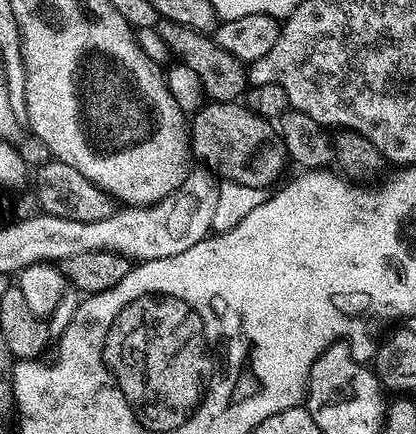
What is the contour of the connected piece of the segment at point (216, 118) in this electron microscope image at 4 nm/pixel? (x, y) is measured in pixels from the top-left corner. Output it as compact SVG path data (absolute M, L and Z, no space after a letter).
M210 101L203 104L202 108L193 114L189 122L192 132L192 153L195 158L206 157L211 153L217 172L223 178L227 177L227 182L233 183L238 187L247 189L265 190L266 185L273 186L278 176L282 173L282 168L288 165L286 148L282 142L282 136L279 135L275 122L255 113L249 105L239 103L238 101Z

